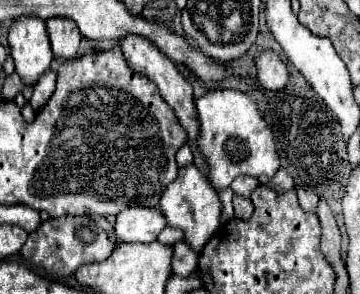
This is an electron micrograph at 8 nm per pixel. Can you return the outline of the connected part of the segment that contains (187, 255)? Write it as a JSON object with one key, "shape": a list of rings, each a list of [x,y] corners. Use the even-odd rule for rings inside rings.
{"shape":[[[177,241],[173,245],[173,263],[171,265],[179,277],[193,273],[197,269],[197,259],[199,259],[199,255],[195,251],[191,251],[187,245],[183,245],[183,241]]]}

